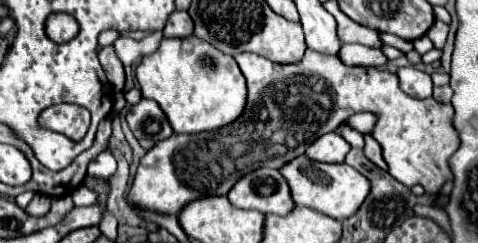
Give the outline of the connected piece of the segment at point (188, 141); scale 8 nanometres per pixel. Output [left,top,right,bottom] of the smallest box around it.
[127,49,459,217]

